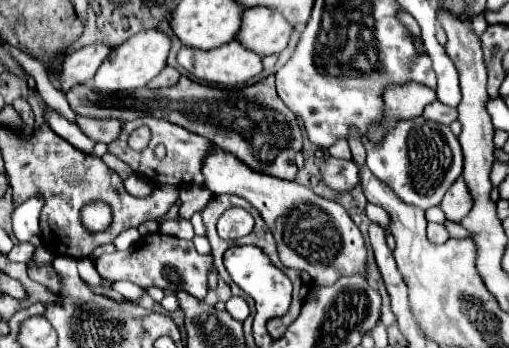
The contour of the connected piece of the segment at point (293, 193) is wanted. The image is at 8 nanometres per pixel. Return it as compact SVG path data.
M211 145L207 151L201 173L205 177L205 187L211 193L231 193L243 197L259 211L275 237L279 257L285 267L307 271L315 283L335 283L339 275L365 271L367 249L363 235L339 203L321 197L295 181L283 181L251 171L233 153L223 151L217 145Z

